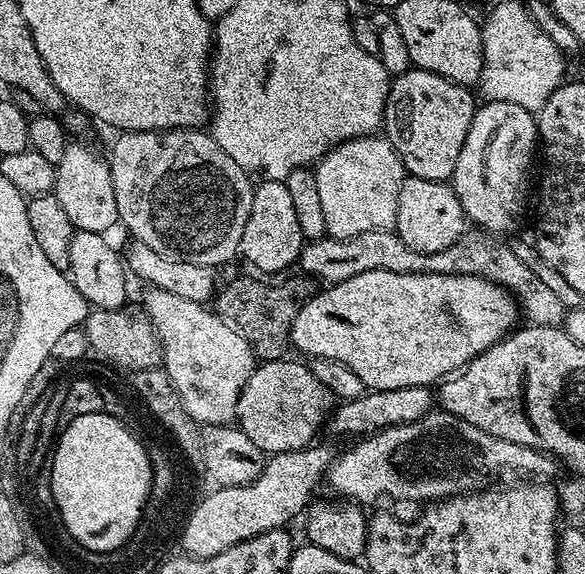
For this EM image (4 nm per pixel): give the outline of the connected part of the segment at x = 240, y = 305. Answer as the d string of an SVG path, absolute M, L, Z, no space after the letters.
M302 275L301 280L285 280L282 284L268 284L265 281L268 279L253 276L241 276L226 288L224 285L215 297L215 311L240 332L258 361L280 360L288 353L285 351L290 351L293 323L299 310L317 295L319 284L307 275Z

